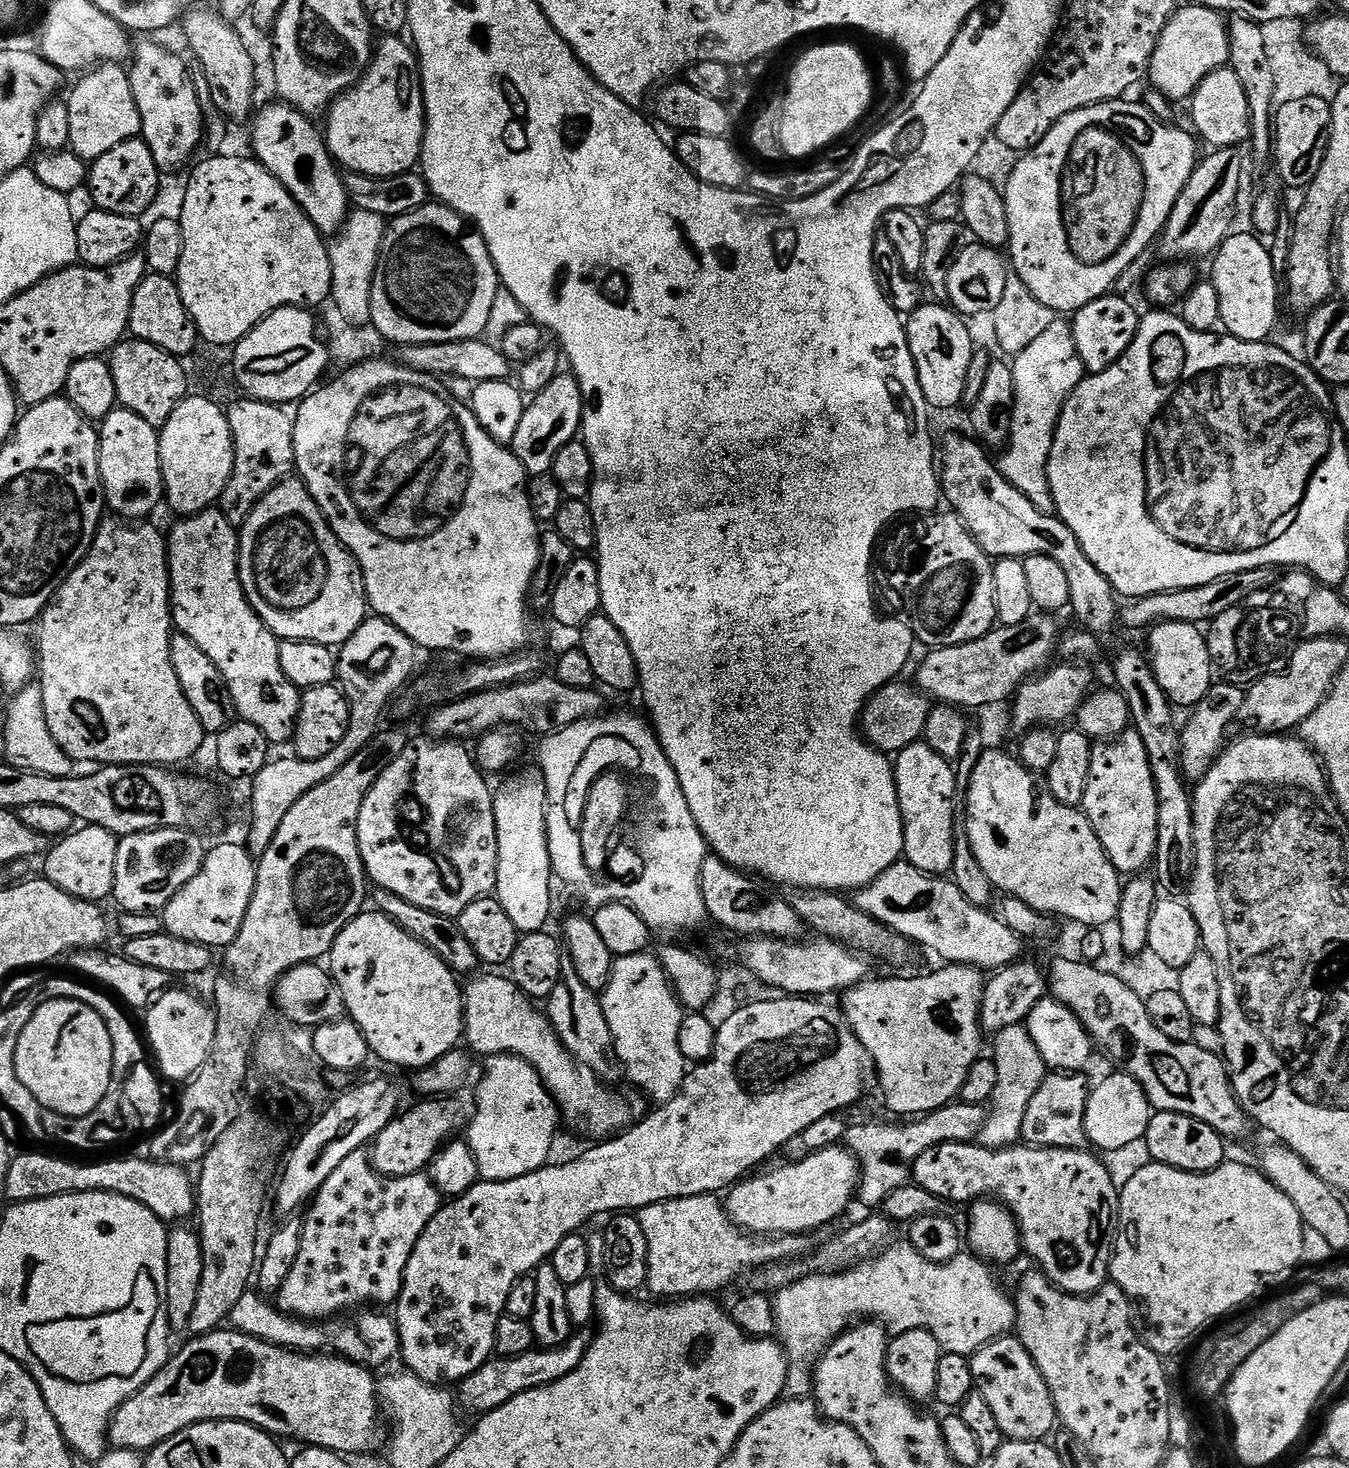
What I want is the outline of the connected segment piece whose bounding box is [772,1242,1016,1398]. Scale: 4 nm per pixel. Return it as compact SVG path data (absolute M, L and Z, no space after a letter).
M894 1242L888 1249L871 1260L863 1260L845 1272L815 1272L812 1276L786 1286L772 1296L776 1336L788 1356L787 1395L792 1398L808 1398L814 1392L816 1364L824 1352L843 1332L857 1322L883 1324L892 1336L901 1336L910 1330L928 1330L938 1338L941 1349L950 1354L971 1357L991 1340L1007 1336L1016 1327L1016 1305L1013 1297L1000 1289L992 1277L993 1269L975 1254L961 1254L948 1264L930 1262L907 1242Z

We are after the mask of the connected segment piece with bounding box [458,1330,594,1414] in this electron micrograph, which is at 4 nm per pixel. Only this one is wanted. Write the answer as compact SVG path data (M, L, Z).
M588 1330L577 1331L562 1346L557 1348L541 1348L539 1346L531 1348L526 1354L517 1356L502 1356L487 1360L474 1374L470 1374L465 1380L461 1380L458 1385L458 1404L461 1409L475 1414L493 1412L506 1402L518 1398L518 1394L526 1394L526 1390L535 1388L545 1388L550 1386L550 1382L558 1382L558 1378L566 1378L581 1364L590 1350L594 1336Z

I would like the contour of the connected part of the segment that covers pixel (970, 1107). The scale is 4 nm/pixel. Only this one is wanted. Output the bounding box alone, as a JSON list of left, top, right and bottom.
[842,1102,986,1210]

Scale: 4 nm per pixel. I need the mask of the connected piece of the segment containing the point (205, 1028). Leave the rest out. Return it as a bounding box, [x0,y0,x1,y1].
[144,986,216,1081]

